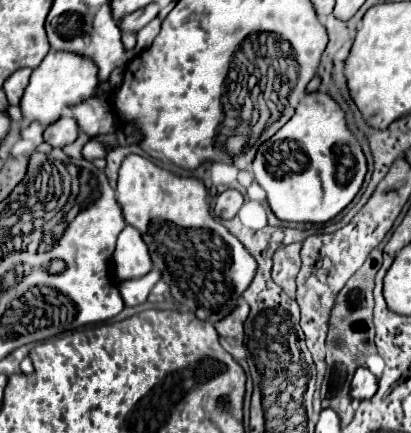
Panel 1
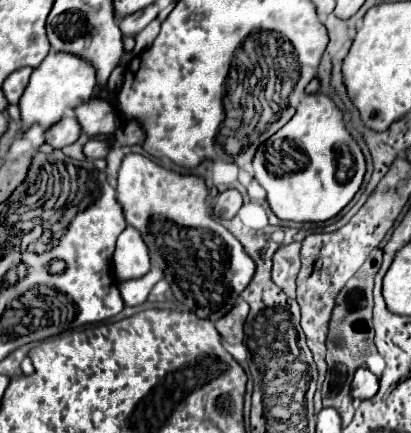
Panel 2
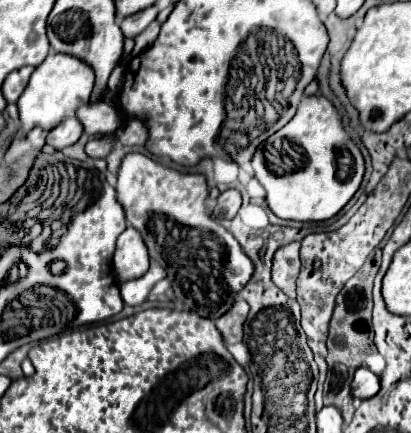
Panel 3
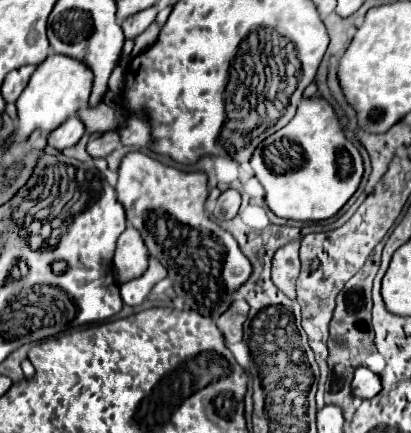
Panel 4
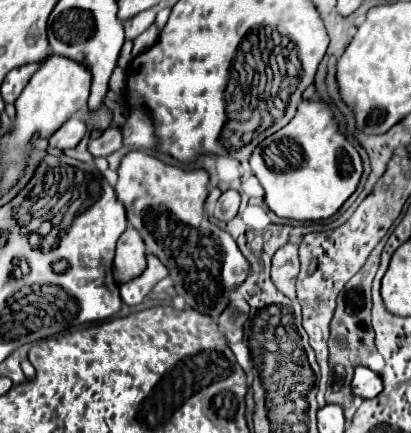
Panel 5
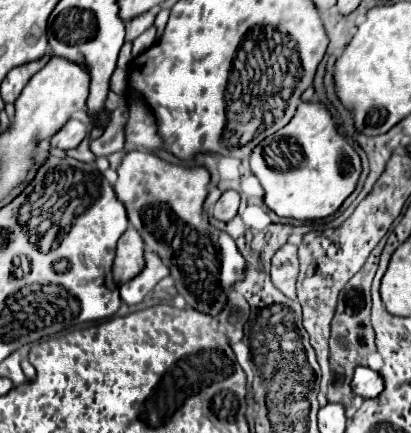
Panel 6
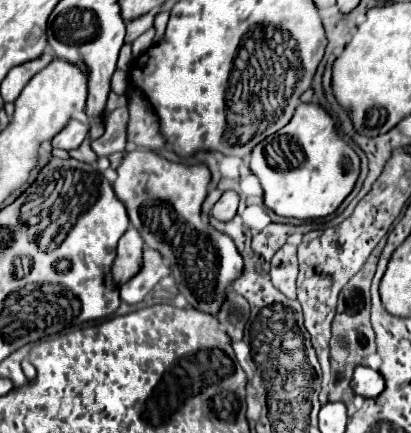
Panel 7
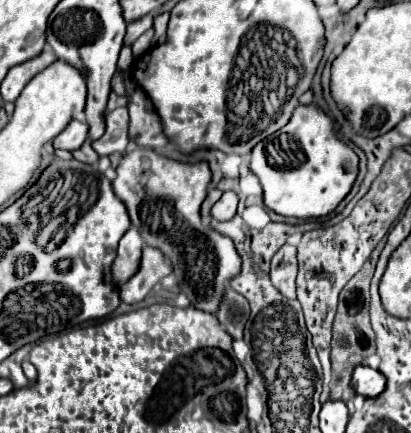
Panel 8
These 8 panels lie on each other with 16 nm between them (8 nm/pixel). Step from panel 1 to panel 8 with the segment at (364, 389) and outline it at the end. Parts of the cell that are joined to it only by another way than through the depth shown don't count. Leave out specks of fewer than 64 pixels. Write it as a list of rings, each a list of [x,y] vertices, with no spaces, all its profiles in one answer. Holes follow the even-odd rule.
[[[356,366],[354,376],[352,376],[352,388],[362,396],[376,398],[378,394],[384,392],[386,378],[370,366]]]

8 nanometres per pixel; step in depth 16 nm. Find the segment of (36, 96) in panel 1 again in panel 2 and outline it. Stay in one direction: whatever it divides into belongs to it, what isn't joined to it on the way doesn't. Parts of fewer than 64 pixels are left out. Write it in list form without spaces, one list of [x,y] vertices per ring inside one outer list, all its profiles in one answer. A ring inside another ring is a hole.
[[[50,52],[44,58],[44,62],[38,68],[34,68],[30,82],[18,102],[22,122],[20,134],[32,128],[34,124],[40,124],[44,130],[52,128],[52,124],[58,124],[60,118],[72,114],[72,108],[78,108],[80,104],[84,104],[84,100],[90,100],[94,84],[96,72],[90,62],[66,52]]]

